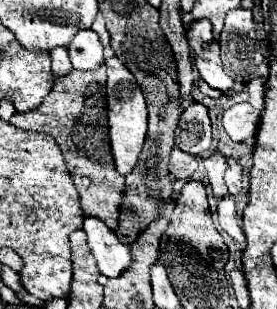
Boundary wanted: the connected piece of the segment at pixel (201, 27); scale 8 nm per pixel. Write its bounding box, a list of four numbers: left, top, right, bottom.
[187,19,233,93]

